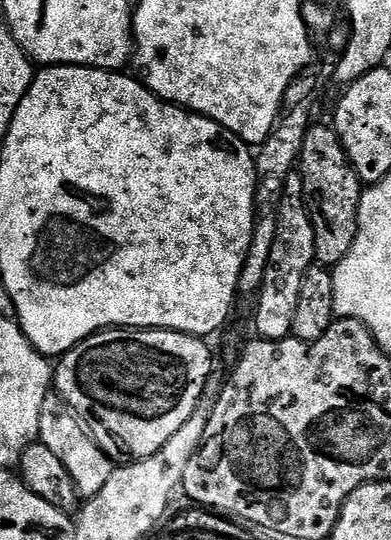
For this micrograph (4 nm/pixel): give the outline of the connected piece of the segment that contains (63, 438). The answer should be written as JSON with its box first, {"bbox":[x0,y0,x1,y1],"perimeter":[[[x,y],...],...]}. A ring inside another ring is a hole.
{"bbox":[38,393,116,499],"perimeter":[[[57,393],[47,394],[44,404],[40,408],[38,437],[45,446],[52,448],[52,453],[64,463],[64,468],[68,468],[68,476],[72,476],[79,495],[83,499],[94,498],[100,492],[100,488],[104,488],[104,484],[108,484],[108,476],[112,476],[112,472],[116,468],[115,463],[99,448],[93,433],[71,410],[70,405],[58,397]]]}

